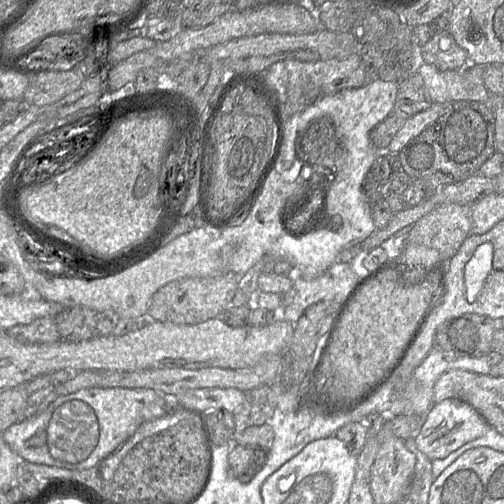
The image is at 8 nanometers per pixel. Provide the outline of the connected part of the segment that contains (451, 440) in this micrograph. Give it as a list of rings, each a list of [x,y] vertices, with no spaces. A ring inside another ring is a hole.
[[[445,399],[434,404],[428,412],[414,441],[417,449],[429,459],[442,459],[467,442],[484,435],[488,428],[485,419],[471,405],[459,399]]]

